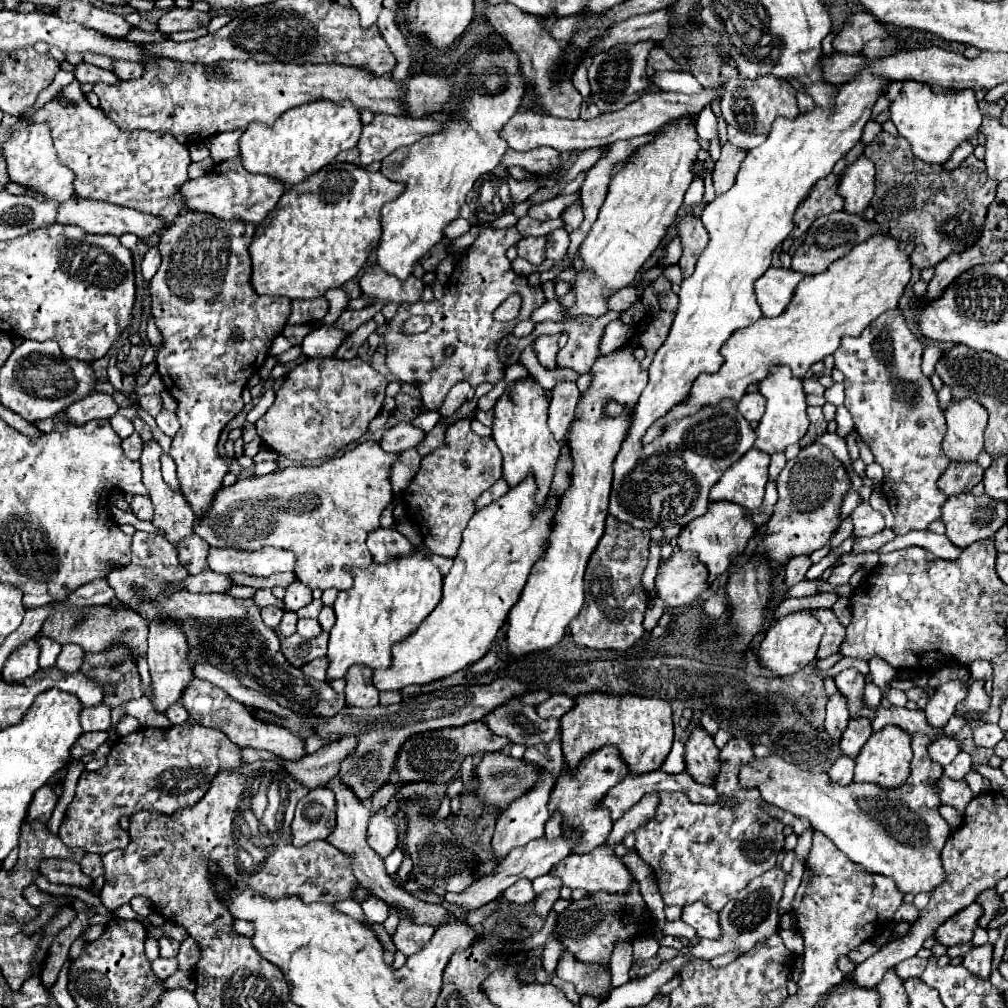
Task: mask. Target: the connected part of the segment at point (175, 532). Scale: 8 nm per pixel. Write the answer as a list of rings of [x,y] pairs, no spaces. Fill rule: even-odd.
[[[149,442],[145,444],[143,448],[143,454],[139,458],[141,462],[141,468],[143,468],[143,484],[147,486],[149,490],[149,498],[153,502],[153,508],[155,508],[155,516],[153,516],[153,524],[163,532],[163,536],[173,544],[177,546],[183,538],[191,536],[193,534],[193,524],[195,524],[195,516],[187,504],[187,500],[181,496],[181,492],[173,492],[161,478],[161,446],[157,442]]]

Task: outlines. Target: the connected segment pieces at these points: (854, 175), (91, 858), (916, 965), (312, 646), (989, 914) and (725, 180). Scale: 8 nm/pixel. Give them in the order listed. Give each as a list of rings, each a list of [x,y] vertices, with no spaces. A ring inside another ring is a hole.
[[[861,156],[843,174],[837,194],[845,200],[843,206],[845,212],[865,220],[863,214],[873,198],[873,190],[875,190],[875,166],[871,164],[871,160]]]
[[[87,854],[87,856],[81,860],[81,868],[83,868],[85,874],[89,874],[93,880],[103,874],[103,864],[101,864],[101,858],[99,858],[97,854]]]
[[[913,956],[913,958],[907,958],[907,960],[903,960],[901,964],[897,964],[893,970],[895,970],[897,976],[901,976],[901,978],[905,980],[905,978],[915,978],[915,976],[919,976],[919,974],[925,970],[925,964],[927,964],[927,960],[921,960],[921,958]]]
[[[321,632],[317,638],[301,638],[297,634],[285,638],[285,636],[279,636],[281,640],[281,650],[283,650],[283,656],[289,660],[289,664],[293,666],[303,666],[305,662],[311,662],[313,658],[319,658],[319,656],[325,656],[327,652],[327,640],[329,640],[329,634],[327,632]]]
[[[983,890],[979,896],[977,896],[977,904],[983,908],[983,914],[979,918],[979,926],[987,926],[995,914],[995,910],[1001,906],[1001,898],[997,896],[995,890]]]
[[[725,144],[721,150],[721,158],[715,164],[715,172],[713,172],[713,186],[717,190],[717,194],[727,192],[729,186],[735,182],[735,176],[741,168],[741,162],[745,160],[747,152],[733,146],[733,144]]]

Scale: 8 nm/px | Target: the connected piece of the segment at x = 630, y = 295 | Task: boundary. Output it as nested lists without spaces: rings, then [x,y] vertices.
[[[625,288],[625,292],[611,292],[609,296],[607,296],[607,306],[609,306],[609,310],[615,310],[615,312],[623,312],[623,310],[627,310],[633,302],[637,300],[637,292],[635,292],[635,288]]]

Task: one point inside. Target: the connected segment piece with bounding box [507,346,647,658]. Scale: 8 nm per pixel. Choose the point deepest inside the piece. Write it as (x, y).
(553, 596)

